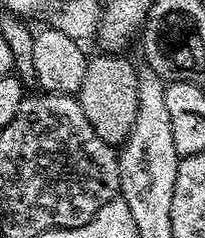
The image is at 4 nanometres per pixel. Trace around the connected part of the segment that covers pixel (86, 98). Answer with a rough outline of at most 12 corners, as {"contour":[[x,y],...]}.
{"contour":[[89,57],[75,96],[103,143],[120,147],[139,111],[138,66]]}

